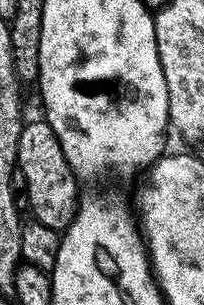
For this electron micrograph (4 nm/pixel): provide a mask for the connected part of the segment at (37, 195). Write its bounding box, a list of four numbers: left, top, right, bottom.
[17,120,79,231]

